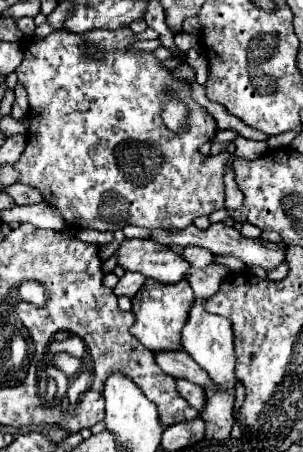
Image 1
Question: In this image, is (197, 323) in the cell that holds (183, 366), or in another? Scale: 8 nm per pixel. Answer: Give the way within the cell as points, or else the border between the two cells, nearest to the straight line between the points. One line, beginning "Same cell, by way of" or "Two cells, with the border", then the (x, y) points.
Two cells, with the border (182, 349), (192, 357), (192, 360), (201, 369), (208, 373), (213, 386), (205, 389)

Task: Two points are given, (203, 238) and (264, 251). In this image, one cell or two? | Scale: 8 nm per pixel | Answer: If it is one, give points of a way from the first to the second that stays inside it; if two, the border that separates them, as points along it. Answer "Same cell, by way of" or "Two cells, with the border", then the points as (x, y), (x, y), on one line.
Same cell, by way of (233, 248)

